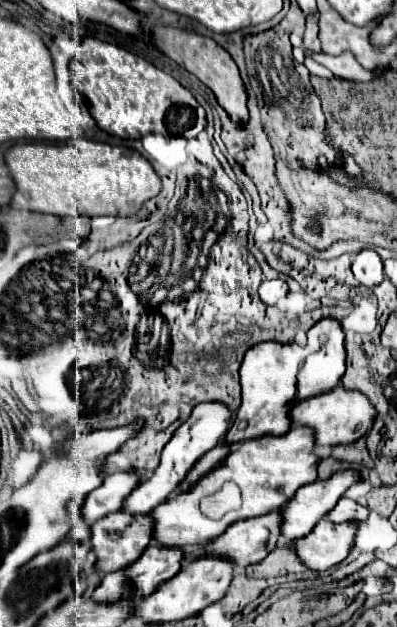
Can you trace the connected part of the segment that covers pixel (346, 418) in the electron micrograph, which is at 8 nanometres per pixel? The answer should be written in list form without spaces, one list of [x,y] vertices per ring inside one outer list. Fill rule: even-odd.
[[[342,384],[332,388],[330,392],[306,398],[298,402],[292,412],[292,422],[308,426],[316,432],[316,444],[318,446],[336,446],[336,444],[352,444],[360,438],[364,438],[376,420],[376,408],[370,404],[368,396],[364,396],[358,390],[346,390]]]

